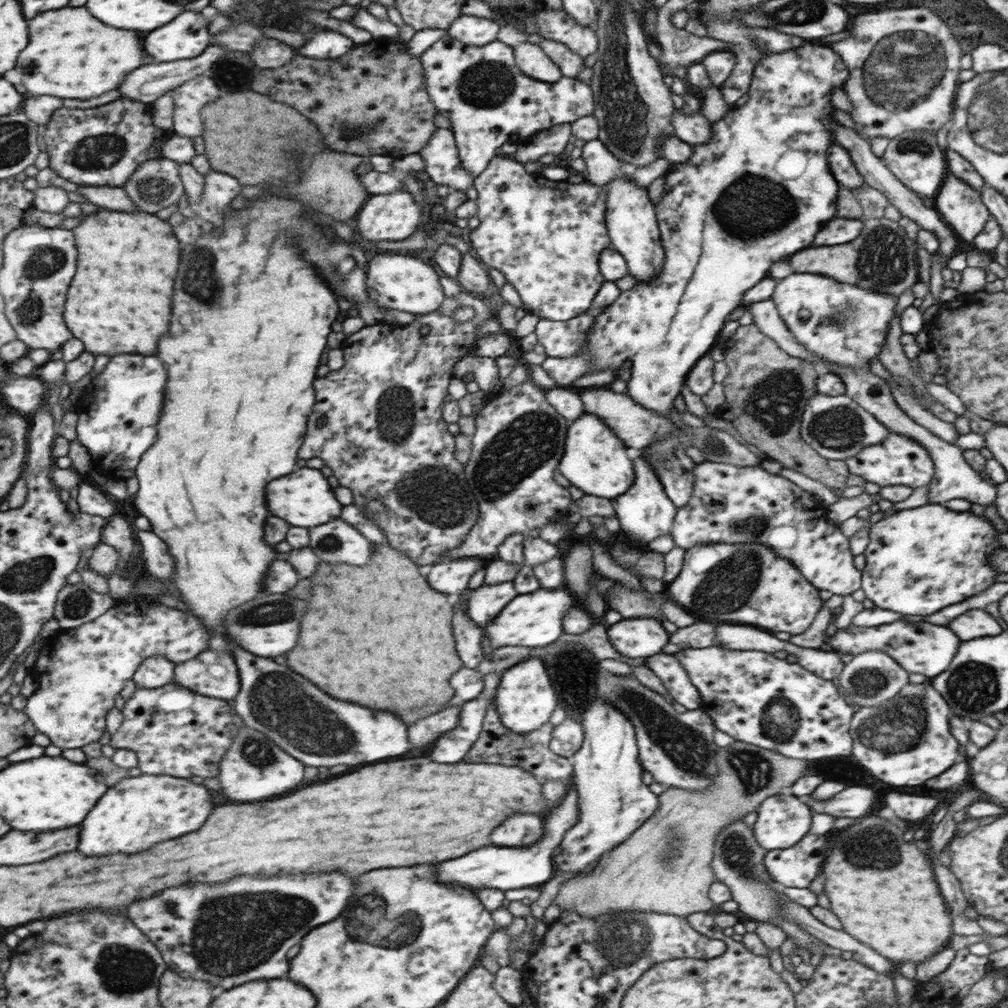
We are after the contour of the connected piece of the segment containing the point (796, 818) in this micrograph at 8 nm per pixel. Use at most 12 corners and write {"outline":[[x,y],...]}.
{"outline":[[777,794],[758,806],[752,830],[765,850],[806,836],[809,808]]}

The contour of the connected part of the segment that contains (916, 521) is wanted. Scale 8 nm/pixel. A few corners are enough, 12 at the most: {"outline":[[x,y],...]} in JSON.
{"outline":[[928,502],[871,526],[862,590],[927,616],[993,584],[985,518]]}

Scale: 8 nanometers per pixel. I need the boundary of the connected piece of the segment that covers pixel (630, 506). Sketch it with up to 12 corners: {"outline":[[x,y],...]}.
{"outline":[[635,453],[635,486],[614,498],[620,534],[638,544],[670,534],[677,507]]}

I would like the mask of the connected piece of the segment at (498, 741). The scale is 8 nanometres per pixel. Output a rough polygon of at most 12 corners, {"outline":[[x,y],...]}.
{"outline":[[492,703],[463,762],[519,766],[539,782],[561,781],[571,764],[550,750],[549,722],[507,730]]}

